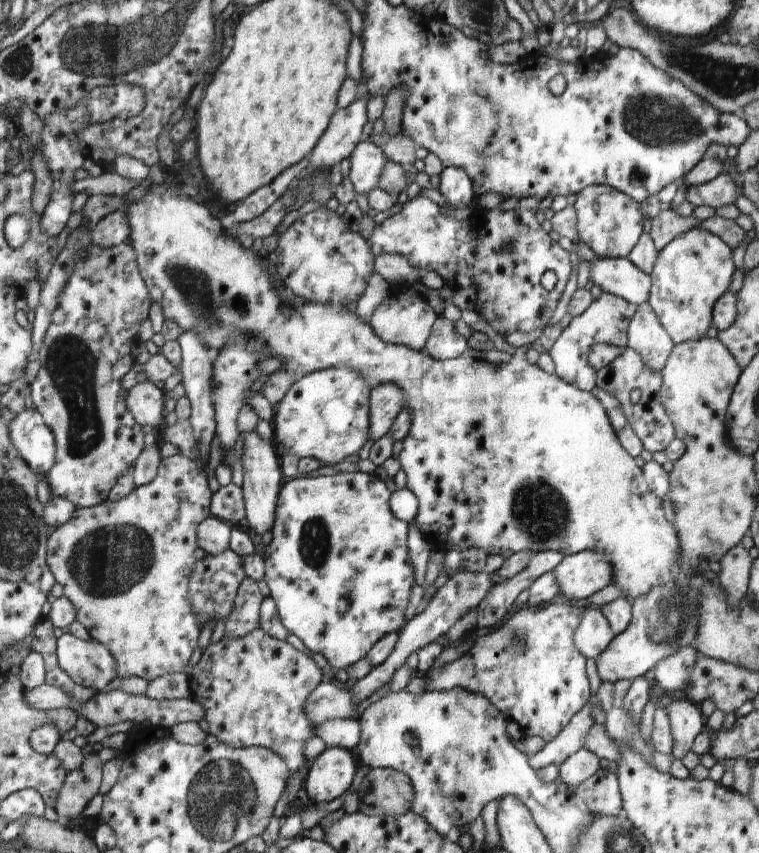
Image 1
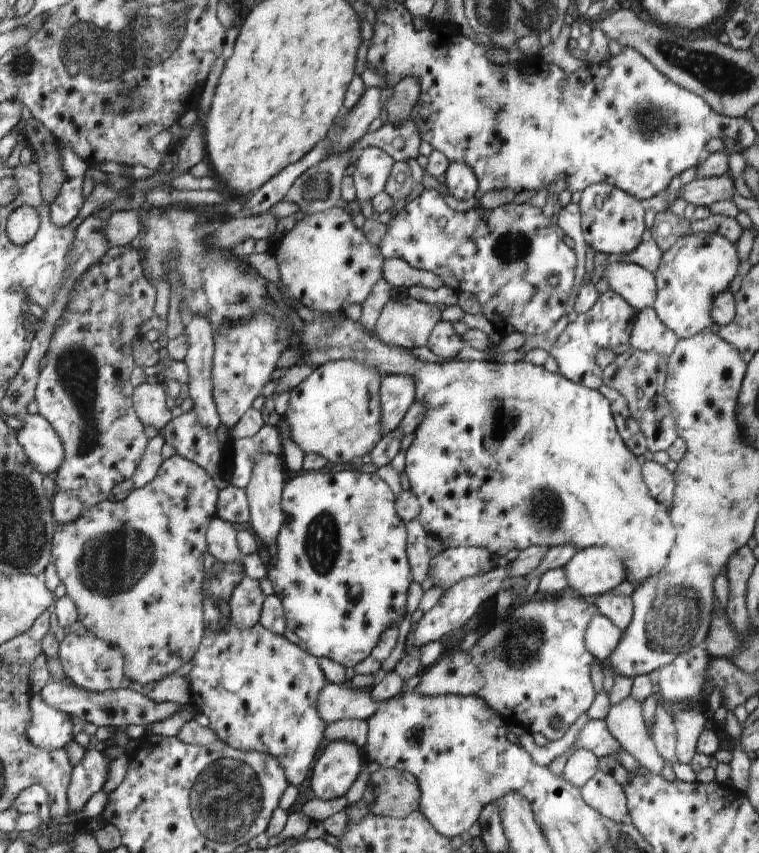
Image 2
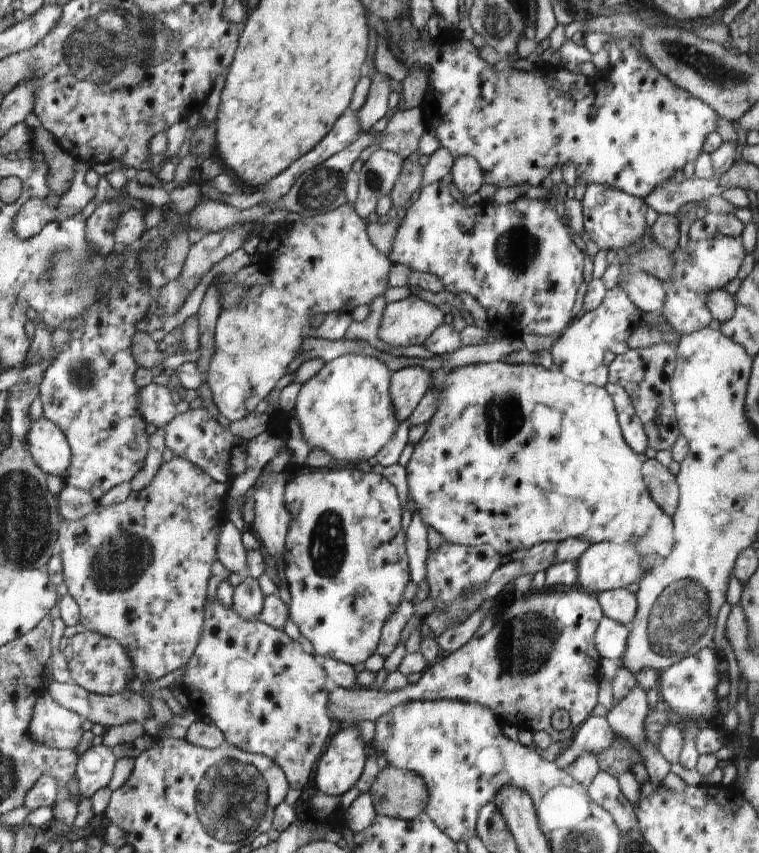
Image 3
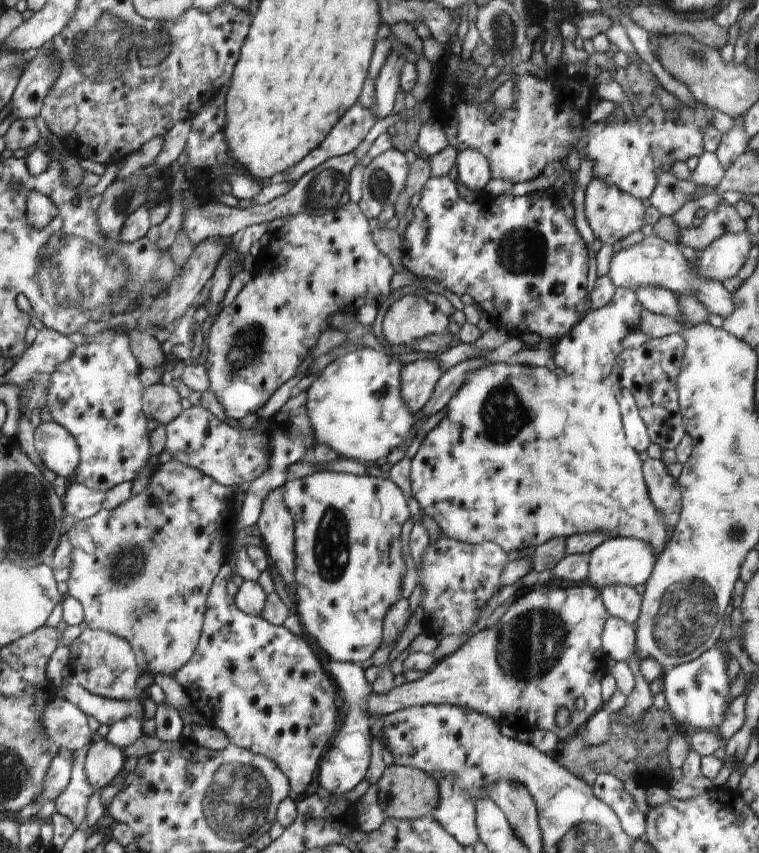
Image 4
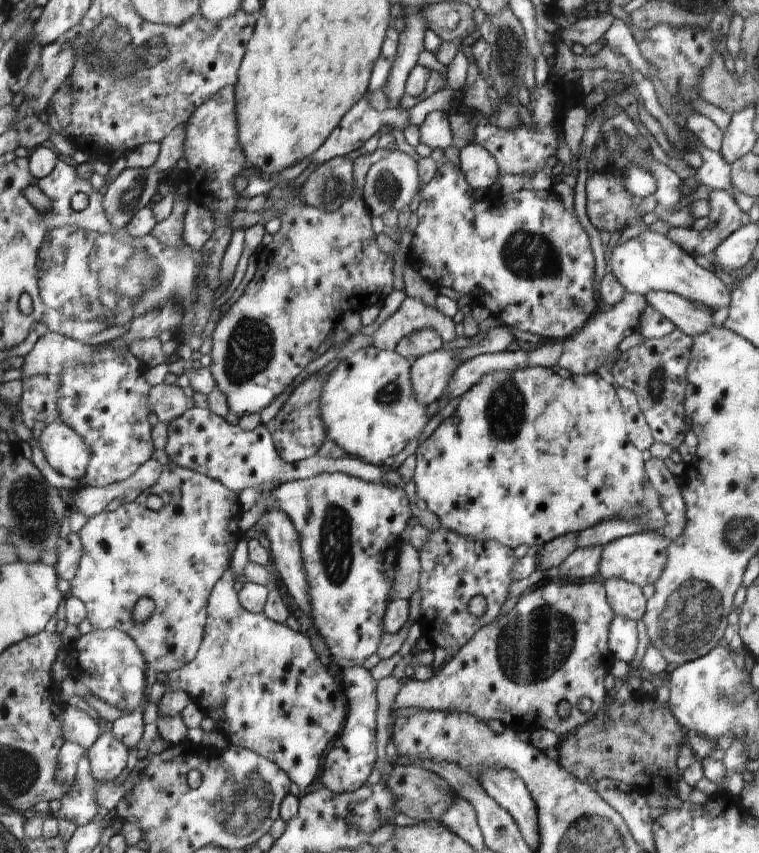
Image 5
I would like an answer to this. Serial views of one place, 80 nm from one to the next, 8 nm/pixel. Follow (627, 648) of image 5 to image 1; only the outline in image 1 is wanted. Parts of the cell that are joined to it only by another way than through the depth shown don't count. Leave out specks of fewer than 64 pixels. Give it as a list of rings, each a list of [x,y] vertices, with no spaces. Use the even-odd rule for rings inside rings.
[[[586,605],[585,610],[586,614],[574,636],[574,644],[584,656],[595,659],[608,649],[616,634],[612,632],[603,611],[591,605]]]

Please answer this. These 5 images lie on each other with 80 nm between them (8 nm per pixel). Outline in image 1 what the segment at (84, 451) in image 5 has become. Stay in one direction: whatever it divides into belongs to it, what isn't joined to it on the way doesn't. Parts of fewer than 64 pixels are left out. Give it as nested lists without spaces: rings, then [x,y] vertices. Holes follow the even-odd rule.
[[[26,407],[12,419],[10,437],[28,467],[36,474],[50,472],[56,458],[55,436],[36,409]]]

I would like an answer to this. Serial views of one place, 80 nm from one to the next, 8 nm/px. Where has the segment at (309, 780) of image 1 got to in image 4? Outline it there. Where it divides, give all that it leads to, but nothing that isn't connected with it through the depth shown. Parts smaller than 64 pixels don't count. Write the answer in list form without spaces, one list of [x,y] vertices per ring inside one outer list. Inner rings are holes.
[[[330,660],[327,662],[329,673],[335,677],[337,686],[344,694],[347,704],[344,712],[343,724],[331,738],[331,745],[324,760],[320,761],[319,784],[322,792],[330,795],[346,795],[356,784],[364,780],[364,774],[370,764],[370,740],[372,719],[367,714],[367,700],[370,698],[373,688],[364,678],[364,670],[358,668],[356,663]]]

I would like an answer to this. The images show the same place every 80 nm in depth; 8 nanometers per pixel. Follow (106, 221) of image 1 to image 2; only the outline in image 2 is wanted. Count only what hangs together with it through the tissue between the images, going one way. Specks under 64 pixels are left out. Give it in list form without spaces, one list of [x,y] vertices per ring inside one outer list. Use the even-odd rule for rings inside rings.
[[[134,209],[114,211],[103,226],[103,233],[112,247],[123,247],[133,244],[136,236],[141,234],[140,213]]]

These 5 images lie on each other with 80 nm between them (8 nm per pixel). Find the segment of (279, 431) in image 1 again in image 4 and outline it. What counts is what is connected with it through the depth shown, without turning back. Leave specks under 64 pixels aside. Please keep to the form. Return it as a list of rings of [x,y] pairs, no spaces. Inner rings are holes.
[[[365,348],[335,358],[321,370],[318,378],[305,390],[307,415],[315,432],[315,445],[328,445],[340,458],[374,464],[378,458],[386,458],[396,445],[413,435],[417,425],[413,423],[413,414],[401,397],[402,366],[398,363],[400,357],[395,356],[394,360],[390,361],[390,356],[393,355],[389,350]]]

